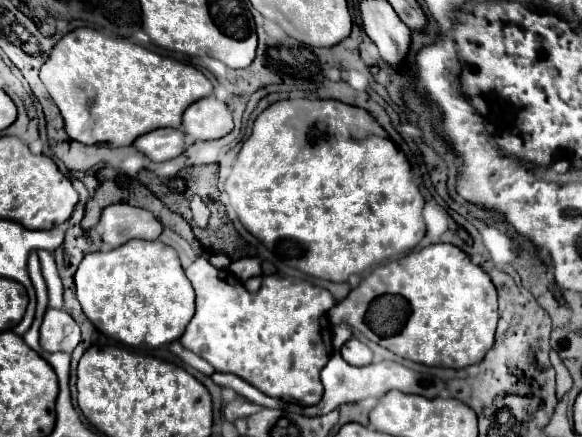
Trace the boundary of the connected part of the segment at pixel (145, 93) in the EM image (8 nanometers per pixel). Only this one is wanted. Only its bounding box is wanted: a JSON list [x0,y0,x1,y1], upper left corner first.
[40,28,212,148]

